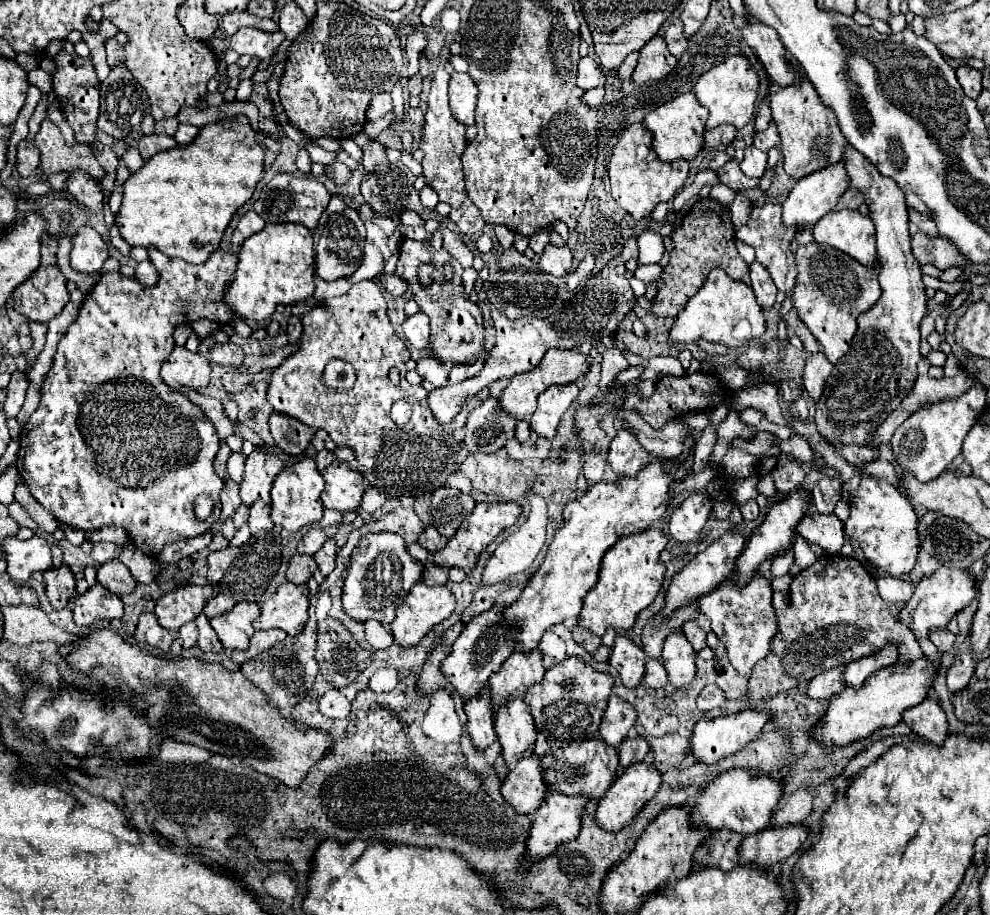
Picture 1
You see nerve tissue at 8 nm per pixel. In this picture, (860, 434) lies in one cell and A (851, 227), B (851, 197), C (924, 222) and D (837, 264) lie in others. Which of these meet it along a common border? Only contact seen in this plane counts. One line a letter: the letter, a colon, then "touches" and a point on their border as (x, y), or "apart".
A: touches (875, 236)
B: touches (859, 191)
C: touches (908, 214)
D: touches (863, 312)

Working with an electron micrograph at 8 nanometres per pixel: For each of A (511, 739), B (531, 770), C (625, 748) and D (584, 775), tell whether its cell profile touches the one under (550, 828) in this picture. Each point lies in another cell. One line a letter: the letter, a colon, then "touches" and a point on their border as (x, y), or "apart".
A: apart
B: touches (541, 803)
C: apart
D: touches (569, 795)

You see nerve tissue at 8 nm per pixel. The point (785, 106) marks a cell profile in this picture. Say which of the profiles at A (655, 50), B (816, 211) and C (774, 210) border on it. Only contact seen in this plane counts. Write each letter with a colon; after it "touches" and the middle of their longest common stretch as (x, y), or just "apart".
A: apart
B: touches (820, 169)
C: apart

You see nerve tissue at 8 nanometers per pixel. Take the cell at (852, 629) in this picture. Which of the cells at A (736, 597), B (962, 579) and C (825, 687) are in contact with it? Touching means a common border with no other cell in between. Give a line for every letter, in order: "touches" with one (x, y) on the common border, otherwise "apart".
A: touches (770, 643)
B: touches (905, 623)
C: touches (821, 673)

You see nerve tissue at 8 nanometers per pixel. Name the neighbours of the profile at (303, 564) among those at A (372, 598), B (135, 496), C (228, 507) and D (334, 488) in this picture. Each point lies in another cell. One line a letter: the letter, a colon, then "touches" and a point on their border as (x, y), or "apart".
A: apart
B: apart
C: apart
D: apart

